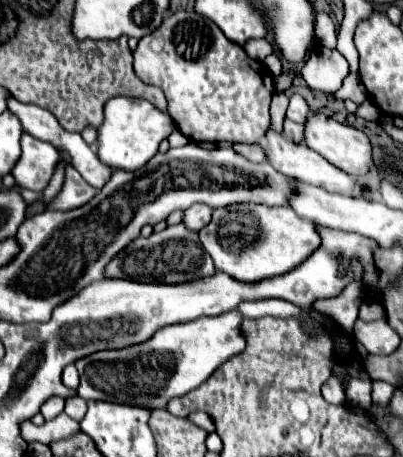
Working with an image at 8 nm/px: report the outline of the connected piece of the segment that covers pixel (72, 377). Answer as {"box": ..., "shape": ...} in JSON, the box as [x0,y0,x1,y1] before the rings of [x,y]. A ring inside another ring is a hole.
{"box":[62,365,78,389],"shape":[[[66,365],[62,371],[62,381],[68,389],[76,389],[78,387],[78,371],[74,365]]]}

